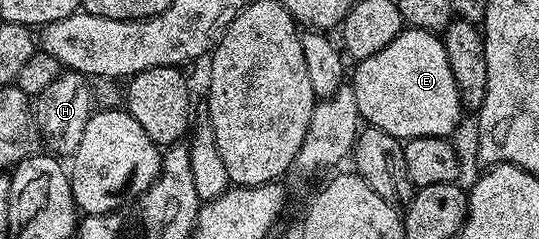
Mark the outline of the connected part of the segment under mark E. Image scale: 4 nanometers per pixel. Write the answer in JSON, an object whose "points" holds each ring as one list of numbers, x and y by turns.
{"points":[[403,28,402,33,396,35,388,47,384,47,384,51,376,51,376,55,368,55,368,59,353,66,352,84,359,118,367,126,384,131,403,142,411,141,413,137,449,138,450,132,462,121,464,106,460,91,456,87,452,67,448,67,448,51,437,32]]}

